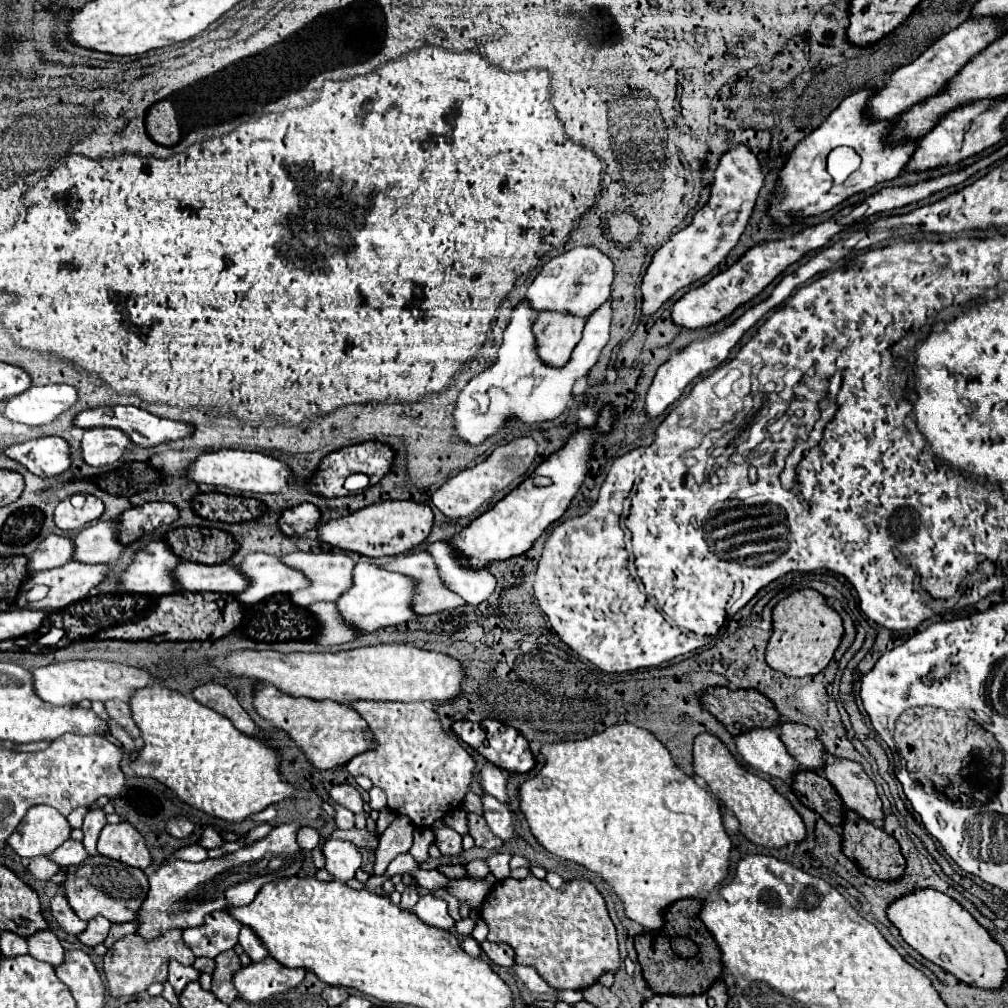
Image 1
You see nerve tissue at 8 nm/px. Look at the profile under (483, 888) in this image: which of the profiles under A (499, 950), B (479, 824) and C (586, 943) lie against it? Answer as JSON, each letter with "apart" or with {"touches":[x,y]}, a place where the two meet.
{"A":"apart","B":"apart","C":{"touches":[489,892]}}

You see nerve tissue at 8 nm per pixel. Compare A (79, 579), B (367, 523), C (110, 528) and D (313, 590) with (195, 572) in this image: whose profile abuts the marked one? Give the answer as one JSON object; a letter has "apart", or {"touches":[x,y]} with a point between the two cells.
{"A":"apart","B":"apart","C":"apart","D":"apart"}

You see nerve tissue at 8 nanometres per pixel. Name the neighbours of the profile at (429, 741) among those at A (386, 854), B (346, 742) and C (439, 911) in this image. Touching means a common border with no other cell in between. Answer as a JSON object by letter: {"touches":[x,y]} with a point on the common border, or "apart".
{"A":{"touches":[408,818]},"B":{"touches":[370,730]},"C":"apart"}

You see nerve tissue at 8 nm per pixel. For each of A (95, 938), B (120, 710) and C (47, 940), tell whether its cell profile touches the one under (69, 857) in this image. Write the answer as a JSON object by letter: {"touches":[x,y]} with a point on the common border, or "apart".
{"A":"apart","B":"apart","C":"apart"}

